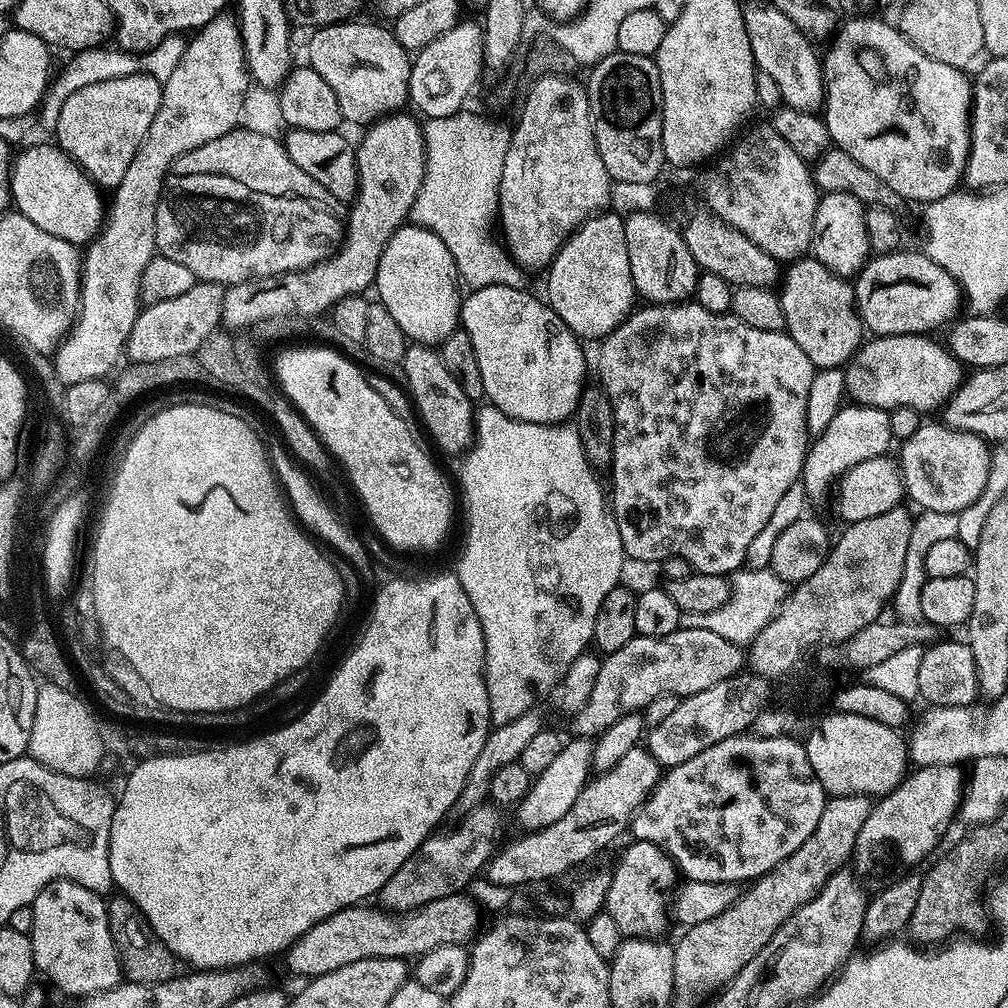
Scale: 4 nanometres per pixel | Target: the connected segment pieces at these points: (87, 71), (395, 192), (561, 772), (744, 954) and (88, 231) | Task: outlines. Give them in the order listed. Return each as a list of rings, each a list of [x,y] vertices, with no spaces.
[[[173,34],[165,36],[163,40],[160,40],[158,46],[154,46],[139,56],[134,52],[125,52],[121,48],[106,50],[107,47],[101,45],[75,51],[60,74],[57,77],[55,75],[49,83],[48,90],[38,106],[36,114],[39,126],[48,134],[53,133],[57,128],[58,117],[62,114],[62,107],[65,106],[67,98],[70,98],[70,95],[74,94],[74,91],[80,90],[82,86],[93,85],[94,82],[102,82],[110,78],[126,77],[138,70],[163,82],[166,78],[170,78],[170,74],[174,74],[174,66],[178,66],[178,62],[182,58],[185,43],[183,35]]]
[[[401,110],[375,121],[356,144],[360,186],[358,195],[347,209],[344,239],[338,250],[325,260],[296,272],[227,285],[222,320],[225,325],[229,324],[229,329],[248,330],[260,319],[271,315],[327,313],[344,296],[367,293],[367,288],[369,291],[375,285],[382,250],[386,250],[386,242],[390,242],[392,235],[411,217],[428,168],[428,143],[424,140],[421,121],[406,113]]]
[[[577,735],[569,739],[567,746],[554,758],[551,766],[546,766],[542,774],[533,779],[532,785],[528,788],[528,793],[520,799],[520,803],[515,805],[516,820],[521,824],[521,829],[535,830],[542,826],[548,826],[550,822],[558,822],[570,806],[574,806],[574,801],[578,799],[578,794],[588,784],[593,775],[592,767],[592,747],[593,741],[589,737]]]
[[[866,795],[825,799],[822,818],[818,818],[814,834],[810,834],[790,858],[778,862],[778,866],[765,876],[751,881],[728,909],[714,918],[685,927],[684,937],[674,944],[676,992],[696,996],[714,984],[723,986],[732,980],[798,908],[819,894],[829,876],[841,871],[851,861],[858,830],[862,830],[862,822],[866,822],[872,806],[873,801]]]
[[[52,144],[28,148],[17,160],[15,157],[14,191],[10,200],[15,211],[32,219],[42,230],[75,246],[84,246],[96,237],[104,223],[106,200],[100,197],[101,189],[83,168],[63,148]]]

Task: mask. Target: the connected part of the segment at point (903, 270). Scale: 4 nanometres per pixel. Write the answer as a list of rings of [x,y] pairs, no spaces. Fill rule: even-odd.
[[[923,250],[904,251],[881,252],[873,255],[854,280],[856,311],[864,321],[865,329],[876,336],[928,334],[933,331],[931,328],[936,328],[939,324],[946,323],[945,325],[947,325],[949,322],[955,321],[958,316],[956,311],[962,308],[960,283],[949,272],[942,270],[942,266],[938,266],[938,262],[930,259]]]

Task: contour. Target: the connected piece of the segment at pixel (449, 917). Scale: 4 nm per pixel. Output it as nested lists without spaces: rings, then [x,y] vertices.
[[[453,894],[446,898],[438,898],[434,902],[423,904],[421,908],[416,908],[413,912],[389,912],[380,906],[375,906],[376,908],[364,907],[368,906],[344,908],[340,912],[333,914],[330,918],[318,922],[315,928],[302,933],[286,949],[289,970],[296,976],[311,978],[346,966],[350,962],[356,962],[362,958],[370,958],[371,956],[419,958],[424,953],[432,950],[432,948],[442,946],[443,943],[463,945],[469,938],[475,937],[478,929],[481,927],[480,915],[482,915],[482,909],[472,899],[471,895],[468,894]]]

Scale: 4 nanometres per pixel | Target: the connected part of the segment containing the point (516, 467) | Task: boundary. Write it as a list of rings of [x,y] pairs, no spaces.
[[[485,406],[475,413],[476,435],[470,447],[463,453],[464,465],[460,468],[460,488],[464,491],[464,508],[468,511],[468,537],[464,540],[464,553],[454,567],[454,575],[462,582],[470,602],[474,606],[474,614],[478,614],[478,622],[484,635],[484,681],[486,694],[490,698],[490,714],[493,725],[505,724],[518,718],[518,714],[531,711],[539,696],[547,697],[556,684],[570,670],[574,658],[589,649],[593,643],[594,618],[598,618],[598,606],[602,606],[602,598],[610,594],[620,583],[620,575],[624,572],[626,557],[620,531],[616,525],[616,517],[612,515],[606,488],[600,485],[601,478],[586,458],[583,443],[575,427],[562,424],[531,424],[525,420],[515,420],[507,416],[501,408]]]

